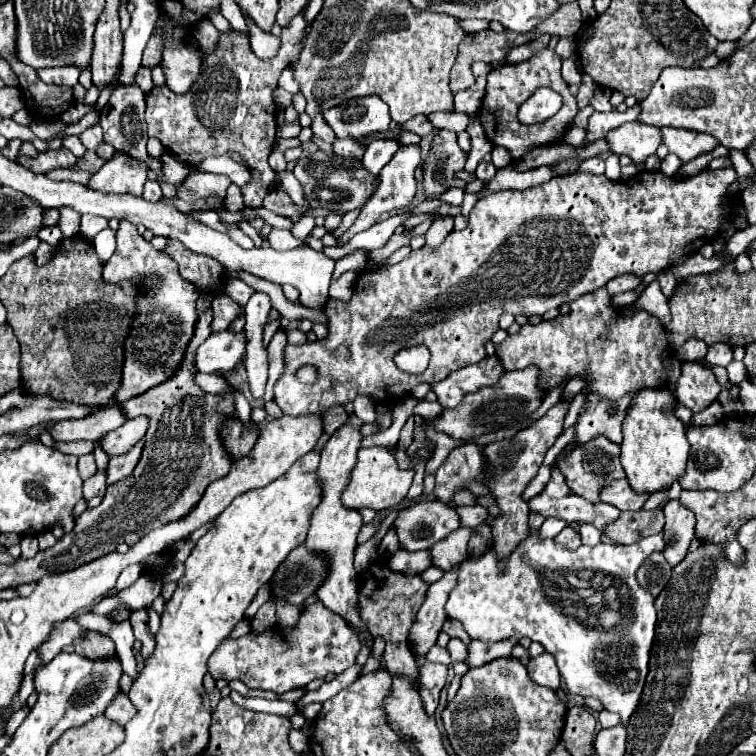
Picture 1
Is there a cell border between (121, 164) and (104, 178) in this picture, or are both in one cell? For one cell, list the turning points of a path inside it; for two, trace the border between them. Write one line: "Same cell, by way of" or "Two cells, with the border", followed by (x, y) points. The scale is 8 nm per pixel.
Same cell, by way of (109, 167)

